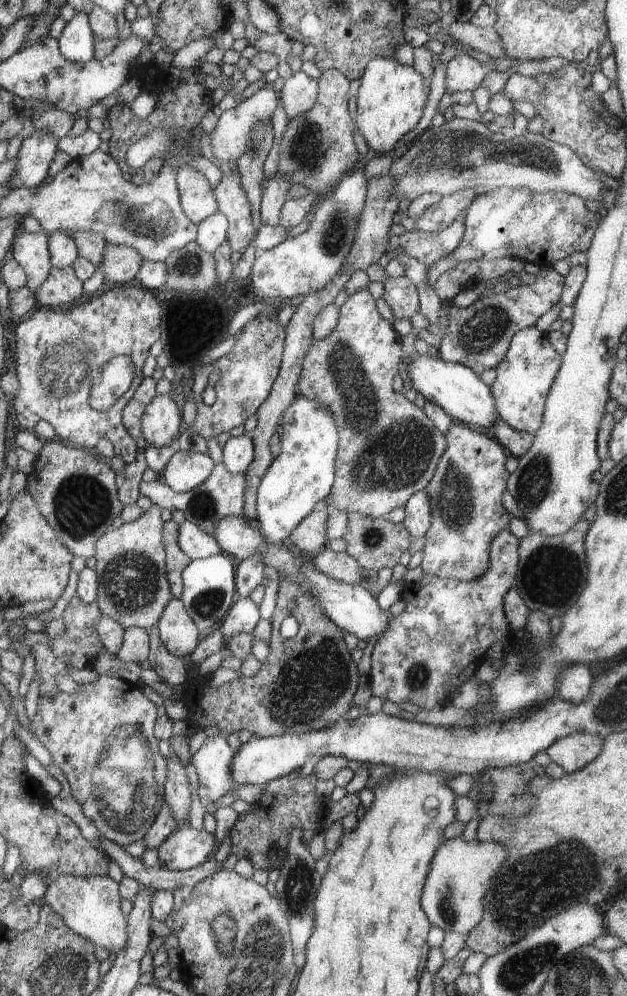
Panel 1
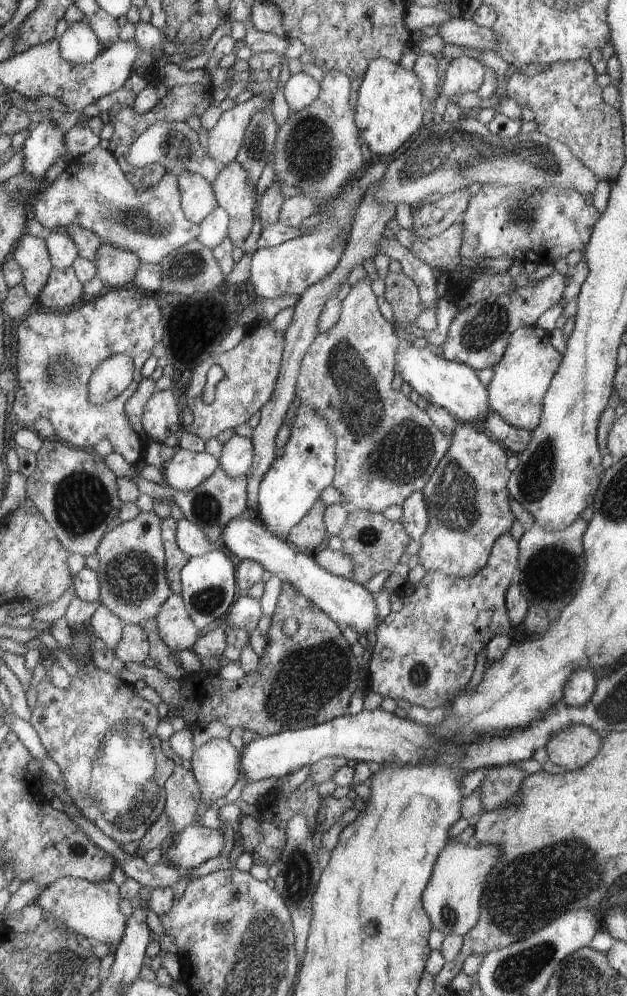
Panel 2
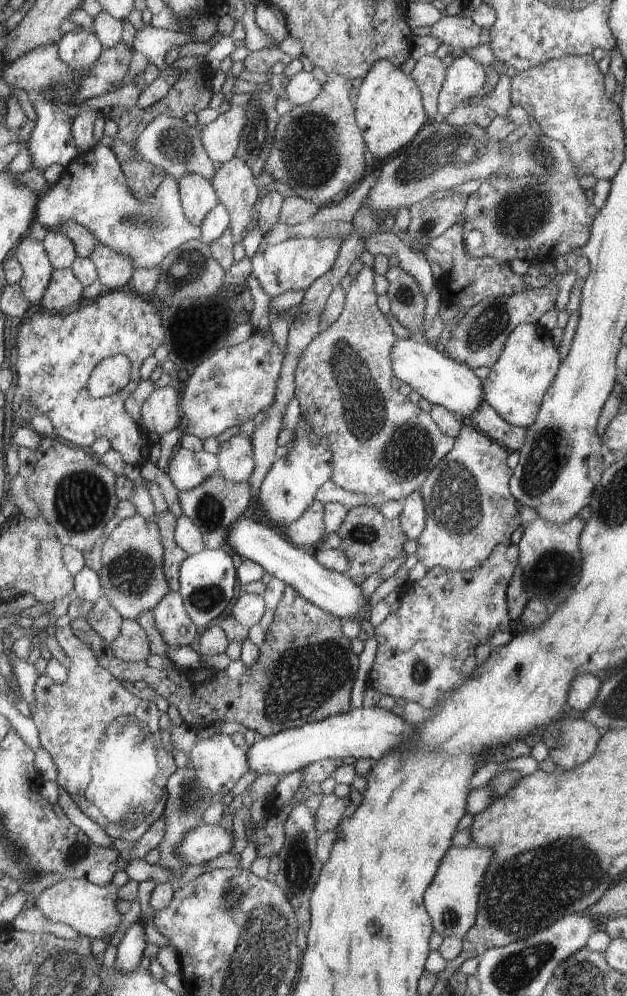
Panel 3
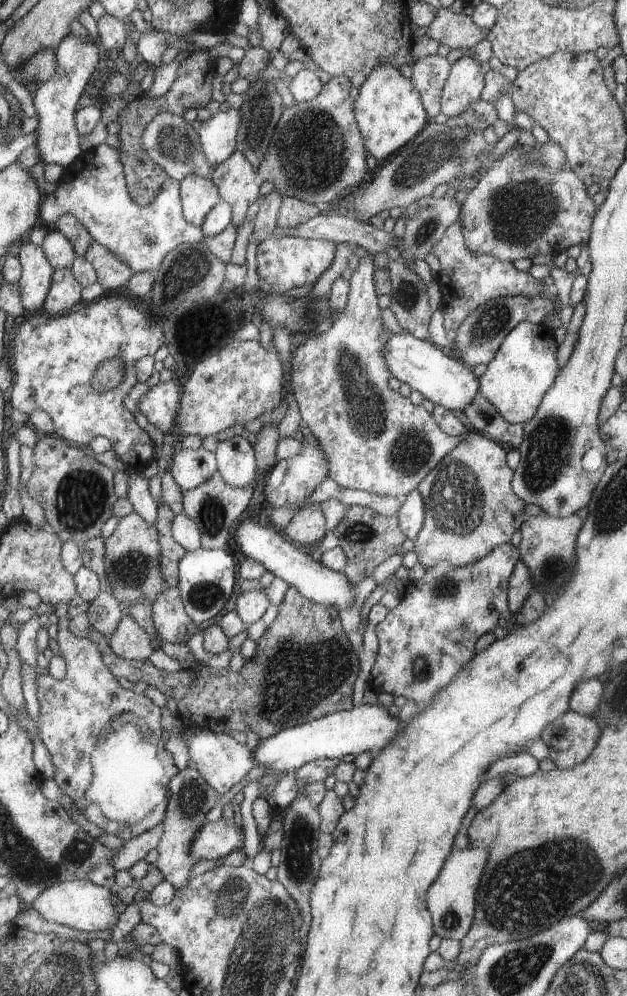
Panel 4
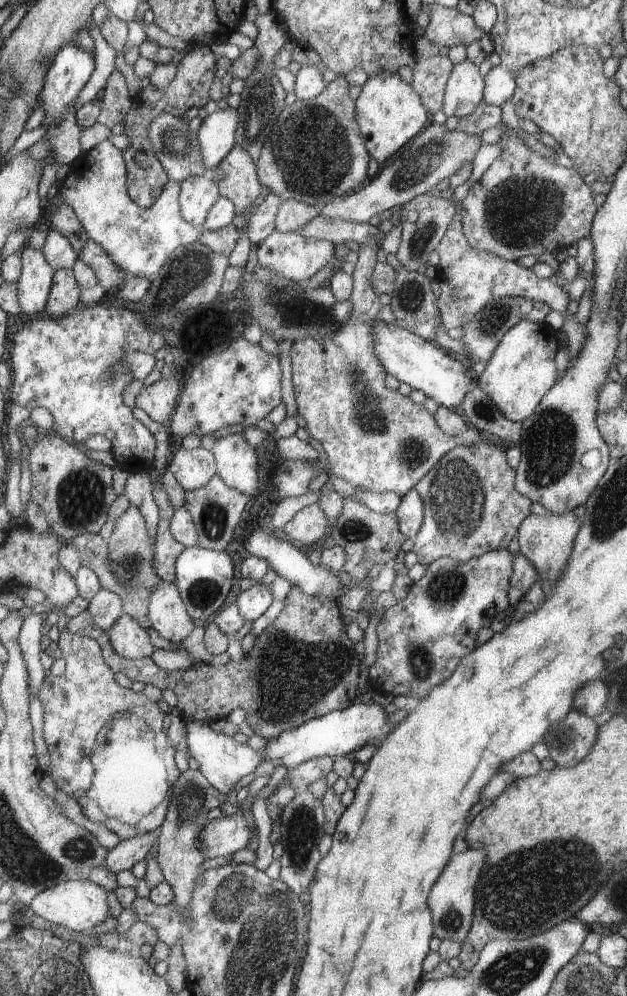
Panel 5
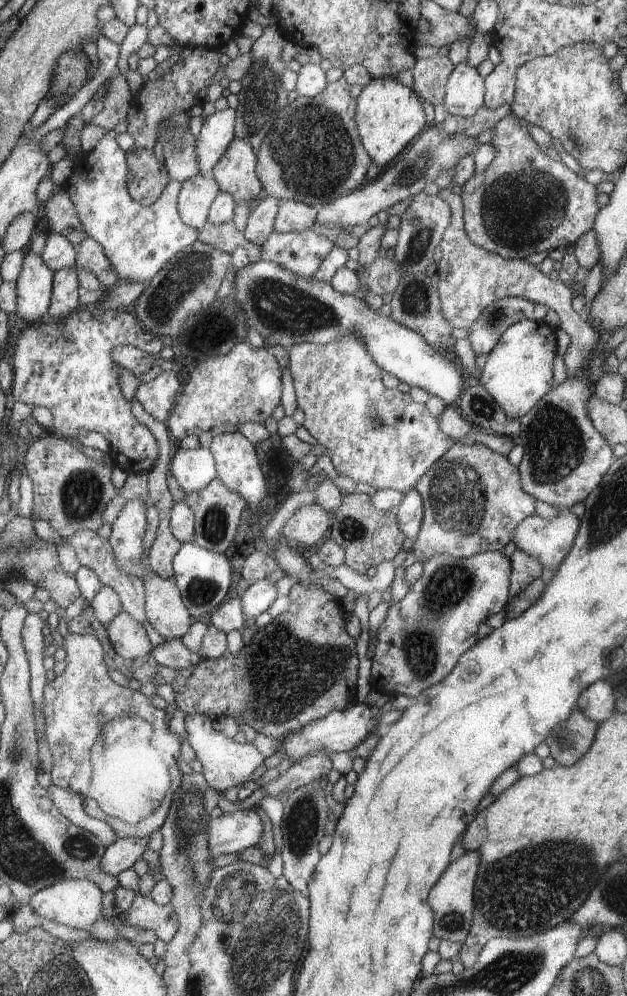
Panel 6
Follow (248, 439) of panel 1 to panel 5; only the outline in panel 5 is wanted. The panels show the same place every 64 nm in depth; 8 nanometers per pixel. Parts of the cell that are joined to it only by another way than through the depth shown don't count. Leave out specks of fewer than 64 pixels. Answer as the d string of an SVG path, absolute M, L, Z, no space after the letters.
M237 433L216 440L212 452L217 464L217 475L230 488L252 496L258 488L260 458L257 449L246 441L243 434Z

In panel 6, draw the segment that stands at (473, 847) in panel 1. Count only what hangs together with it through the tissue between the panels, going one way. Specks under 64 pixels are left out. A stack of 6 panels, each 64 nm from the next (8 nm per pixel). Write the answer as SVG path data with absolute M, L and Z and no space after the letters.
M466 851L452 864L430 889L427 901L434 915L433 936L442 941L464 943L472 924L474 893L481 856L478 851Z

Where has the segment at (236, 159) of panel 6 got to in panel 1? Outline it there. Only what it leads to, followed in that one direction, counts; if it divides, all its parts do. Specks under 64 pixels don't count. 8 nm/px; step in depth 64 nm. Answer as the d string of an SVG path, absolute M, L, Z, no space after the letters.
M239 173L225 175L213 189L219 211L229 222L227 241L234 252L243 253L251 244L257 230L251 217L251 204L241 187Z

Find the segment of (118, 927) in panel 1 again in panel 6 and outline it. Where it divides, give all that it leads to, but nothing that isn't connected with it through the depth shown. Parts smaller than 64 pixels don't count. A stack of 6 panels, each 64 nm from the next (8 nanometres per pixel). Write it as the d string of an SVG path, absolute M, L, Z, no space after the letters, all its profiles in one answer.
M70 879L42 889L31 898L29 905L41 917L49 921L56 921L61 925L73 929L84 929L88 931L90 926L102 916L102 892L101 887L94 884L94 881L84 879Z

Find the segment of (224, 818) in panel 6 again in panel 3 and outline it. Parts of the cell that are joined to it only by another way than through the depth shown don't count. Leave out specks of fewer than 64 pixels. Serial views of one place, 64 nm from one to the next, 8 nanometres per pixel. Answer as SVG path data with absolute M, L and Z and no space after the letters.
M202 825L188 832L178 854L188 866L208 863L229 852L233 846L233 839L234 834L220 825Z

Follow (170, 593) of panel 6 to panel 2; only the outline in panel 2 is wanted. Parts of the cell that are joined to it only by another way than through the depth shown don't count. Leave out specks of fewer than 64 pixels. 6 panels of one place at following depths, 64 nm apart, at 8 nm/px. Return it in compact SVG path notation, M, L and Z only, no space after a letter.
M172 594L155 616L162 642L173 652L192 651L198 628L192 622L182 595Z

